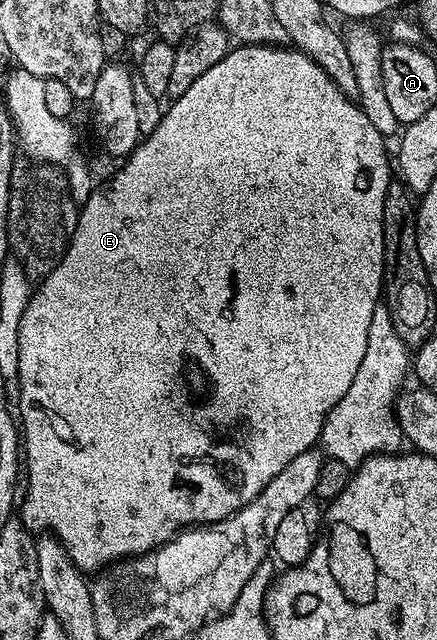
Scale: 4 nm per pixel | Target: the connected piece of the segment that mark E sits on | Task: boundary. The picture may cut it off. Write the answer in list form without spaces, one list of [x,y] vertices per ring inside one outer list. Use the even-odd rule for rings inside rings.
[[[240,44],[240,45],[237,45],[237,46],[236,46],[236,47],[235,47],[235,48],[232,48],[232,49],[229,49],[229,52],[228,52],[228,54],[227,54],[227,55],[226,55],[226,56],[222,56],[222,60],[218,60],[218,64],[214,64],[214,68],[209,68],[209,70],[208,70],[208,71],[207,71],[207,72],[205,72],[205,74],[203,74],[203,76],[198,76],[198,80],[194,80],[194,84],[190,84],[190,88],[186,88],[186,92],[182,92],[182,96],[178,96],[178,97],[177,97],[177,98],[174,98],[174,99],[171,99],[171,102],[170,102],[170,105],[169,105],[169,106],[168,106],[168,107],[167,107],[167,109],[165,109],[165,112],[164,112],[164,115],[163,115],[163,116],[162,116],[162,120],[161,120],[161,121],[160,121],[160,123],[159,123],[159,124],[158,124],[158,128],[154,128],[154,132],[150,132],[150,133],[149,133],[149,134],[145,134],[145,135],[143,135],[143,138],[142,138],[142,140],[140,140],[140,141],[139,141],[139,142],[138,142],[138,143],[137,143],[137,145],[136,145],[136,149],[135,149],[135,150],[133,150],[133,151],[132,151],[132,153],[131,153],[131,154],[129,154],[129,155],[128,155],[128,157],[125,157],[125,158],[124,158],[124,159],[123,159],[123,162],[122,162],[122,164],[124,164],[124,167],[122,167],[122,168],[121,168],[121,170],[120,170],[120,171],[118,171],[118,172],[117,172],[117,174],[116,174],[116,175],[114,175],[114,176],[113,176],[113,178],[112,178],[112,179],[110,179],[110,180],[109,180],[109,182],[108,182],[108,186],[104,186],[104,187],[102,187],[102,188],[101,188],[101,190],[96,190],[96,191],[94,191],[94,192],[93,192],[93,194],[92,194],[92,195],[90,195],[90,196],[89,196],[89,198],[88,198],[88,199],[86,199],[86,200],[85,200],[85,202],[82,202],[82,205],[81,205],[81,206],[80,206],[80,207],[79,207],[79,212],[80,212],[80,215],[79,215],[79,216],[78,216],[78,220],[77,220],[77,221],[76,221],[76,227],[75,227],[75,228],[74,228],[74,236],[73,236],[73,237],[72,237],[72,239],[71,239],[71,240],[70,240],[70,244],[69,244],[69,245],[68,245],[68,251],[67,251],[67,252],[65,252],[65,253],[64,253],[64,255],[63,255],[63,256],[62,256],[62,260],[61,260],[61,261],[60,261],[60,263],[59,263],[59,264],[57,264],[57,266],[56,266],[56,267],[55,267],[55,268],[53,268],[53,269],[52,269],[52,271],[51,271],[51,272],[50,272],[50,273],[48,273],[48,274],[47,274],[47,276],[46,276],[46,277],[45,277],[45,278],[43,278],[43,280],[42,280],[42,281],[41,281],[41,282],[40,282],[40,283],[39,283],[39,285],[37,285],[37,286],[36,286],[36,287],[35,287],[35,289],[33,289],[33,292],[32,292],[32,296],[31,296],[31,298],[29,298],[29,299],[28,299],[28,303],[27,303],[27,304],[26,304],[26,312],[22,312],[22,324],[21,324],[21,325],[20,325],[20,327],[19,327],[19,328],[18,328],[18,387],[19,387],[19,386],[20,386],[20,414],[19,414],[19,410],[18,410],[18,426],[19,426],[19,429],[20,429],[20,430],[21,430],[21,431],[22,431],[22,458],[23,458],[23,461],[24,461],[24,458],[25,458],[25,460],[26,460],[26,461],[28,461],[28,491],[26,491],[26,492],[25,492],[25,494],[24,494],[24,491],[23,491],[23,494],[22,494],[22,496],[23,496],[23,498],[24,498],[24,496],[25,496],[25,498],[24,498],[24,500],[25,500],[25,501],[24,501],[24,502],[23,502],[23,504],[22,504],[22,506],[21,506],[21,508],[20,508],[20,505],[19,505],[19,508],[18,508],[18,516],[19,516],[19,518],[20,518],[20,520],[21,520],[21,522],[22,522],[22,523],[23,523],[23,525],[24,525],[24,527],[25,527],[25,528],[27,528],[27,529],[28,529],[28,530],[29,530],[29,531],[31,531],[31,532],[32,532],[32,533],[33,533],[33,534],[44,534],[44,533],[47,533],[47,532],[48,532],[48,531],[49,531],[49,528],[48,528],[48,526],[52,526],[52,528],[50,528],[50,530],[51,530],[51,533],[52,533],[52,534],[53,534],[53,535],[56,535],[56,536],[64,536],[64,545],[65,545],[65,548],[66,548],[66,550],[67,550],[67,552],[68,552],[68,554],[69,554],[69,556],[70,556],[70,560],[72,560],[72,561],[73,561],[73,564],[75,564],[75,565],[76,565],[76,566],[77,566],[77,568],[78,568],[78,569],[79,569],[79,570],[81,570],[81,571],[83,571],[83,572],[89,572],[89,570],[92,570],[92,571],[91,571],[91,572],[99,572],[99,571],[101,571],[101,570],[103,570],[103,569],[105,569],[105,567],[107,567],[107,566],[108,566],[108,565],[109,565],[109,564],[111,564],[111,563],[114,563],[114,562],[118,562],[118,561],[120,561],[120,559],[121,559],[121,558],[131,558],[131,557],[132,557],[132,555],[134,555],[134,554],[144,554],[144,553],[145,553],[145,552],[147,552],[147,550],[155,550],[155,549],[156,549],[156,547],[157,547],[157,546],[165,546],[165,544],[167,544],[167,543],[168,543],[168,542],[171,542],[171,541],[172,541],[172,539],[173,539],[173,538],[175,538],[175,537],[176,537],[176,535],[177,535],[177,534],[179,534],[179,533],[180,533],[180,531],[181,531],[181,530],[183,530],[183,529],[185,529],[185,528],[192,528],[192,527],[195,527],[195,526],[196,526],[196,525],[197,525],[197,524],[211,524],[211,523],[214,523],[214,522],[220,522],[220,521],[222,521],[222,520],[223,520],[223,518],[228,518],[228,517],[230,517],[230,516],[231,516],[231,515],[232,515],[232,514],[233,514],[233,513],[234,513],[234,512],[238,512],[238,511],[239,511],[239,510],[240,510],[240,509],[242,509],[242,507],[243,507],[243,506],[245,506],[245,505],[246,505],[246,504],[250,504],[250,500],[254,500],[254,496],[258,496],[258,492],[262,492],[262,488],[266,488],[266,484],[270,484],[270,480],[274,480],[274,476],[278,476],[278,472],[282,472],[282,468],[286,468],[286,464],[290,464],[290,460],[294,460],[294,456],[298,456],[298,455],[299,455],[299,454],[301,454],[301,453],[302,453],[302,452],[306,452],[306,451],[307,451],[307,450],[310,450],[310,449],[313,449],[313,447],[315,447],[315,446],[316,446],[316,445],[317,445],[317,443],[319,443],[319,442],[320,442],[320,441],[321,441],[321,434],[322,434],[322,432],[323,432],[323,424],[324,424],[324,422],[326,422],[326,421],[327,421],[327,420],[328,420],[328,414],[329,414],[329,413],[330,413],[330,411],[331,411],[331,410],[332,410],[332,409],[333,409],[333,408],[334,408],[334,406],[335,406],[335,405],[336,405],[336,402],[338,402],[338,401],[340,401],[340,400],[342,400],[342,398],[343,398],[343,397],[344,397],[344,396],[345,396],[345,394],[346,394],[346,392],[348,392],[348,391],[349,391],[349,389],[350,389],[350,384],[352,384],[352,383],[353,383],[353,381],[354,381],[354,376],[356,376],[356,375],[357,375],[357,373],[358,373],[358,368],[359,368],[359,367],[361,367],[361,363],[362,363],[362,358],[363,358],[363,357],[364,357],[364,355],[365,355],[365,354],[366,354],[366,342],[367,342],[367,337],[368,337],[368,335],[369,335],[369,327],[370,327],[370,320],[371,320],[371,319],[373,319],[373,313],[374,313],[374,308],[375,308],[375,306],[376,306],[376,305],[378,305],[378,304],[380,304],[380,303],[381,303],[381,302],[382,302],[382,291],[383,291],[383,289],[384,289],[384,233],[383,233],[383,232],[382,232],[382,224],[383,224],[383,223],[384,223],[384,201],[385,201],[385,200],[386,200],[386,192],[387,192],[387,191],[388,191],[388,188],[389,188],[389,186],[391,186],[391,185],[392,185],[392,183],[393,183],[393,181],[394,181],[394,166],[393,166],[393,163],[392,163],[392,162],[391,162],[391,161],[390,161],[390,150],[389,150],[389,154],[388,154],[388,146],[387,146],[387,144],[386,144],[386,143],[384,143],[384,142],[387,142],[387,141],[386,141],[386,138],[385,138],[385,135],[382,135],[382,134],[380,134],[380,133],[379,133],[379,132],[378,132],[378,128],[374,128],[374,124],[370,124],[370,120],[366,120],[366,112],[362,112],[362,111],[361,111],[361,110],[360,110],[360,107],[359,107],[359,105],[357,105],[357,103],[356,103],[356,102],[355,102],[355,101],[353,101],[353,99],[350,99],[350,98],[347,98],[347,97],[346,97],[346,96],[345,96],[345,95],[344,95],[344,94],[343,94],[343,92],[341,92],[341,91],[340,91],[340,89],[339,89],[339,88],[338,88],[338,84],[334,84],[334,80],[330,80],[330,76],[326,76],[326,72],[322,72],[322,68],[318,68],[318,64],[314,64],[314,60],[310,60],[310,56],[306,56],[306,55],[305,55],[305,54],[303,54],[303,52],[302,52],[302,51],[301,51],[301,50],[297,50],[297,49],[295,49],[295,48],[285,48],[285,47],[284,47],[284,46],[245,46],[245,45],[243,45],[243,44]]]

